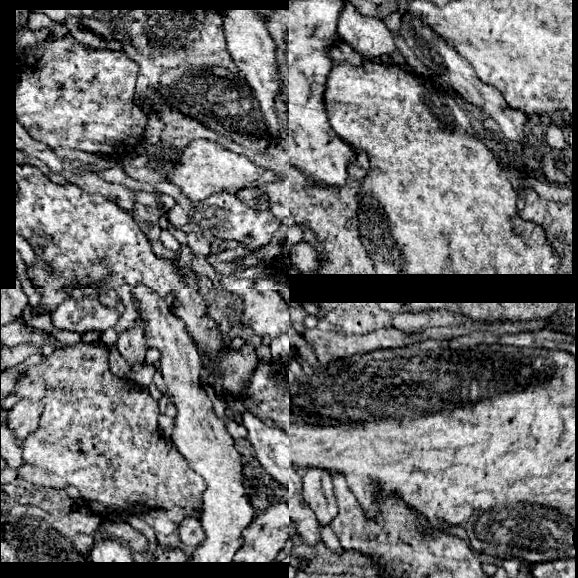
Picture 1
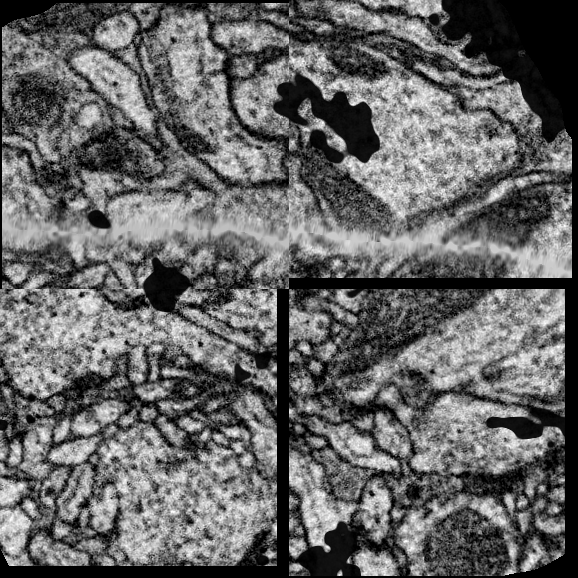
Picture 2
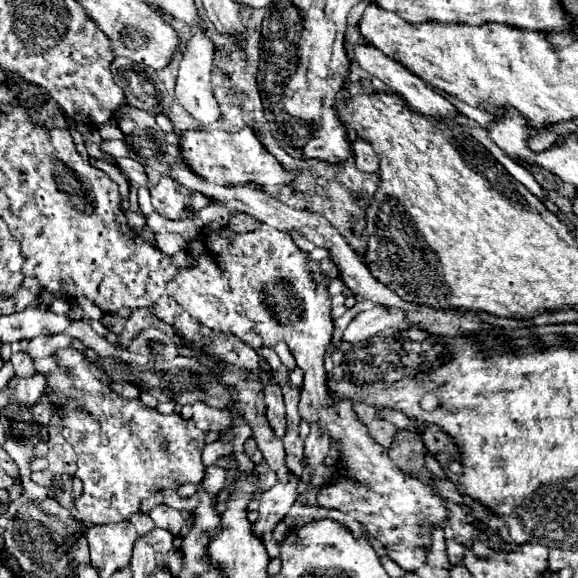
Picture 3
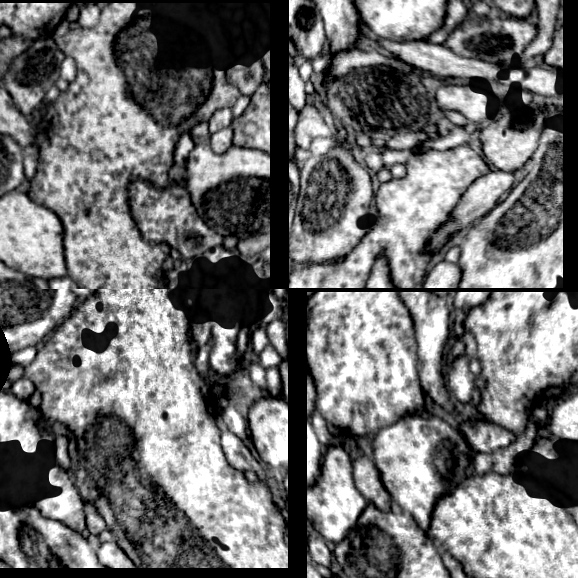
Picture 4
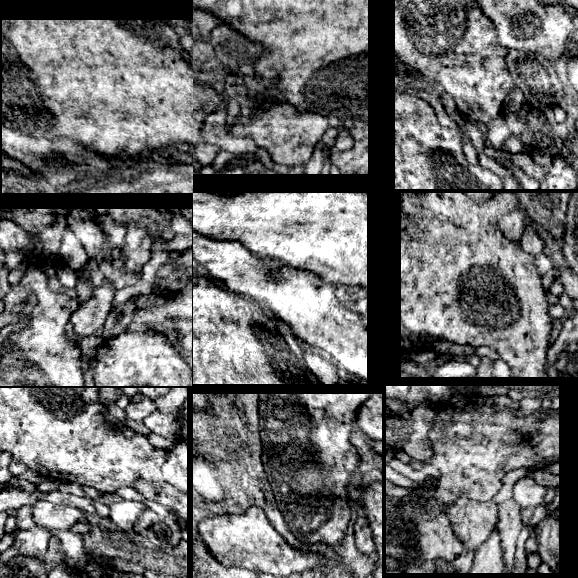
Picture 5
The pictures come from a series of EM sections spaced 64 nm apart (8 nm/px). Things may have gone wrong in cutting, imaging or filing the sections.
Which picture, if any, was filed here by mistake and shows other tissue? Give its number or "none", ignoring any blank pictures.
4

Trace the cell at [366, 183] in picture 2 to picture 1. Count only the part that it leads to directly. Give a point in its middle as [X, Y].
[436, 199]

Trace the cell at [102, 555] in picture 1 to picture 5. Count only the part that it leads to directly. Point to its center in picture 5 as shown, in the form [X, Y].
[474, 522]

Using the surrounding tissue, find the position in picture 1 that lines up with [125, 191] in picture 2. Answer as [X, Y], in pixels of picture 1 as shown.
[212, 137]

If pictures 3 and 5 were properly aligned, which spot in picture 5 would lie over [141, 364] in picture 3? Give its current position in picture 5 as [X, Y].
[142, 542]

